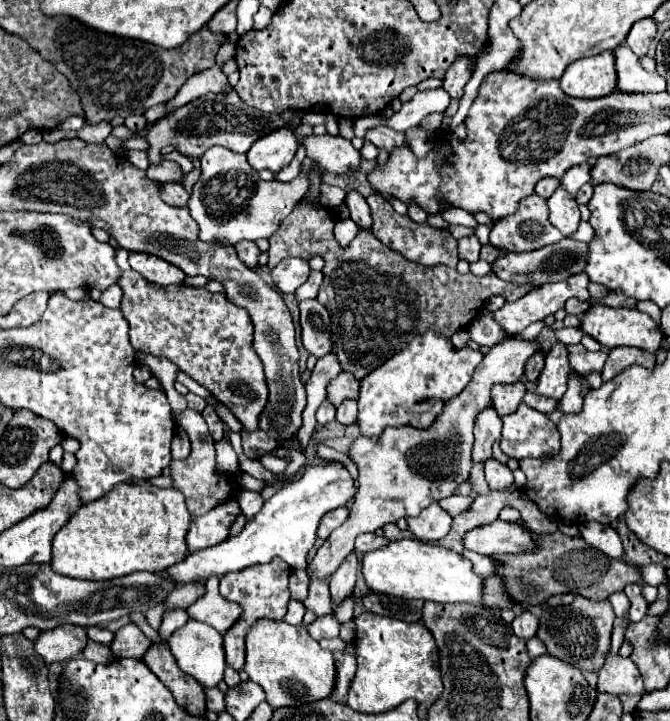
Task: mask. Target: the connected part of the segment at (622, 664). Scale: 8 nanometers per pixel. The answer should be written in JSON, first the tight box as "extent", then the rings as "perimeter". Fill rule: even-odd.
{"extent":[598,656,644,694],"perimeter":[[[606,656],[606,664],[598,672],[598,692],[606,694],[644,694],[642,676],[630,658]]]}

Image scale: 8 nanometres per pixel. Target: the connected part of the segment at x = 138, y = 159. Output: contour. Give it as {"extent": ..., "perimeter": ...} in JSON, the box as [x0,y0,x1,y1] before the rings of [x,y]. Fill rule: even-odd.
{"extent":[127,151,150,171],"perimeter":[[[128,151],[127,160],[137,168],[146,171],[150,165],[145,151]]]}

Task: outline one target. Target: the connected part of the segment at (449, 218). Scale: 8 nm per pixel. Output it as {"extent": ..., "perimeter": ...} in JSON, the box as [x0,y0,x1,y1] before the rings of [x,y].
{"extent":[442,208,478,228],"perimeter":[[[448,208],[448,212],[444,212],[442,218],[446,222],[450,222],[450,224],[462,224],[462,226],[468,226],[468,228],[476,228],[478,226],[474,216],[470,212],[464,212],[462,208]]]}

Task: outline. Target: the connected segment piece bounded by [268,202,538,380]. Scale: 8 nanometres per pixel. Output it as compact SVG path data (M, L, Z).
M300 202L290 216L284 218L284 224L280 226L280 232L272 234L268 238L270 242L270 262L268 266L274 268L278 262L284 258L304 258L310 260L312 256L322 256L324 258L324 282L318 292L318 302L324 304L332 316L332 344L334 344L334 354L338 356L342 368L346 372L352 372L358 380L362 380L366 374L376 370L380 364L384 364L390 356L406 348L406 344L424 334L424 332L436 332L446 338L456 334L458 330L466 328L476 312L482 308L486 298L494 294L502 294L504 298L522 298L530 290L538 288L534 284L512 284L498 280L496 272L490 270L486 276L476 276L476 274L458 274L458 270L448 268L448 266L436 266L436 268L424 268L422 264L410 262L400 252L384 246L378 238L372 236L370 230L364 230L360 236L354 238L350 246L340 246L334 238L334 226L340 220L340 216L328 208L312 208L308 202Z

